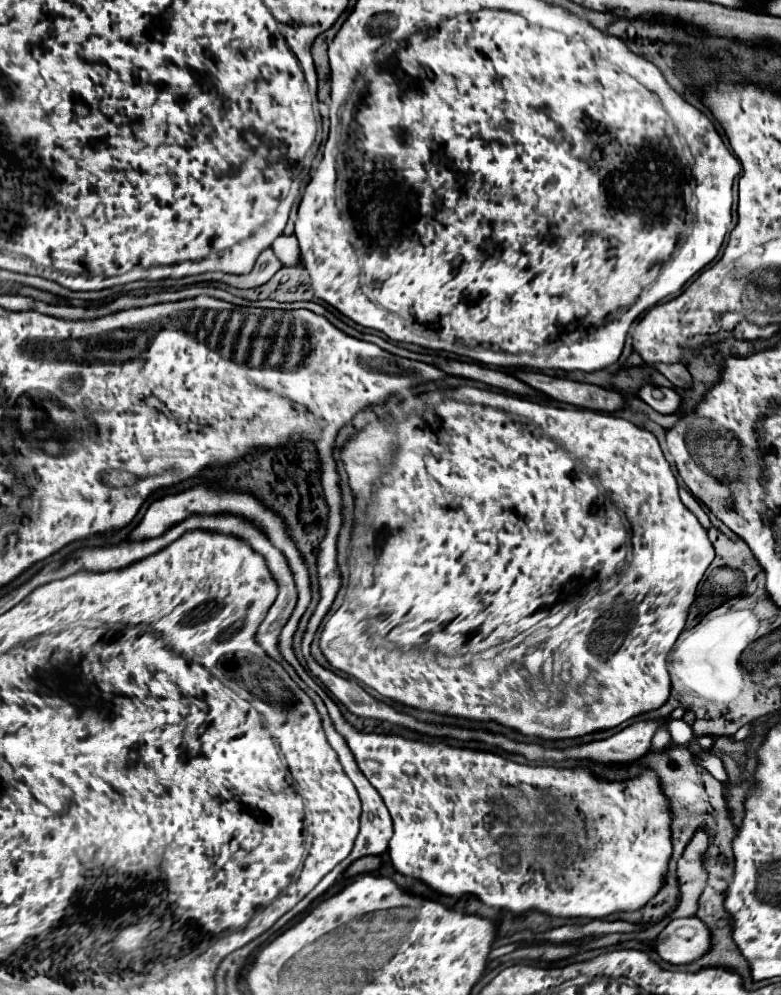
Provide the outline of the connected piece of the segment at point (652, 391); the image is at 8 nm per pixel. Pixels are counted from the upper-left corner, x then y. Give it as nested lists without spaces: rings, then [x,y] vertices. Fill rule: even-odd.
[[[643,385],[639,389],[639,397],[651,405],[659,413],[675,413],[681,405],[681,397],[667,387],[657,387],[657,385]]]

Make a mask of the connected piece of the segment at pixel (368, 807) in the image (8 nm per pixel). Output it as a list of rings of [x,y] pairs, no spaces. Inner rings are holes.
[[[301,687],[311,699],[313,699],[313,703],[315,703],[315,707],[317,707],[317,711],[319,711],[319,715],[321,715],[321,721],[323,721],[323,729],[325,729],[325,735],[327,735],[327,741],[331,743],[331,747],[335,749],[335,753],[337,753],[337,757],[339,757],[339,763],[341,763],[341,767],[343,767],[343,771],[345,771],[345,775],[353,781],[353,785],[357,787],[357,793],[359,793],[359,797],[361,797],[361,803],[363,803],[363,813],[361,813],[361,831],[359,831],[359,835],[357,835],[357,841],[355,841],[355,847],[353,847],[353,851],[351,851],[351,855],[343,861],[343,863],[339,863],[327,877],[325,877],[325,881],[331,885],[333,883],[333,877],[335,875],[339,875],[341,871],[345,871],[353,861],[357,861],[357,859],[361,859],[361,857],[365,857],[365,855],[383,855],[387,849],[389,849],[389,841],[391,841],[391,837],[393,837],[393,821],[391,821],[391,815],[389,815],[389,811],[387,811],[387,807],[385,807],[385,803],[383,803],[383,799],[381,799],[381,795],[375,791],[375,787],[371,787],[371,783],[365,779],[365,775],[359,771],[359,767],[357,767],[357,763],[355,763],[355,759],[353,759],[353,753],[349,751],[349,747],[347,747],[347,743],[341,739],[341,735],[335,731],[335,727],[333,727],[333,723],[331,723],[331,719],[329,719],[329,713],[327,713],[327,709],[325,709],[325,705],[323,705],[323,701],[309,689],[309,687]]]

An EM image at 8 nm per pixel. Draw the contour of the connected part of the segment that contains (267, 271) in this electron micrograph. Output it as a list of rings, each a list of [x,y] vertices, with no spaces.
[[[267,247],[251,273],[247,275],[227,275],[227,273],[203,273],[203,275],[193,275],[193,281],[187,281],[183,285],[195,285],[195,283],[225,283],[225,285],[231,285],[231,287],[237,287],[237,289],[251,289],[251,287],[259,287],[263,283],[269,281],[269,277],[273,277],[279,269],[283,267],[283,263],[275,257],[273,249]]]

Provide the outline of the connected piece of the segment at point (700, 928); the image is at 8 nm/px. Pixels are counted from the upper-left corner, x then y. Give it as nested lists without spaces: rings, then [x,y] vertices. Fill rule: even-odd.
[[[697,917],[673,919],[657,937],[655,951],[659,957],[673,965],[683,965],[699,959],[711,947],[711,933]],[[661,947],[661,949],[659,949]]]

